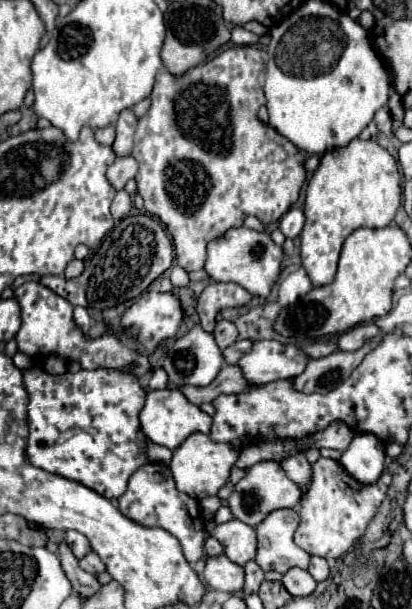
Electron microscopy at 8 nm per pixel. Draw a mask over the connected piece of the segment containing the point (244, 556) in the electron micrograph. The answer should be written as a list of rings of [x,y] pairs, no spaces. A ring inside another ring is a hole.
[[[240,520],[218,524],[212,536],[224,546],[224,554],[238,566],[256,558],[256,530]]]

